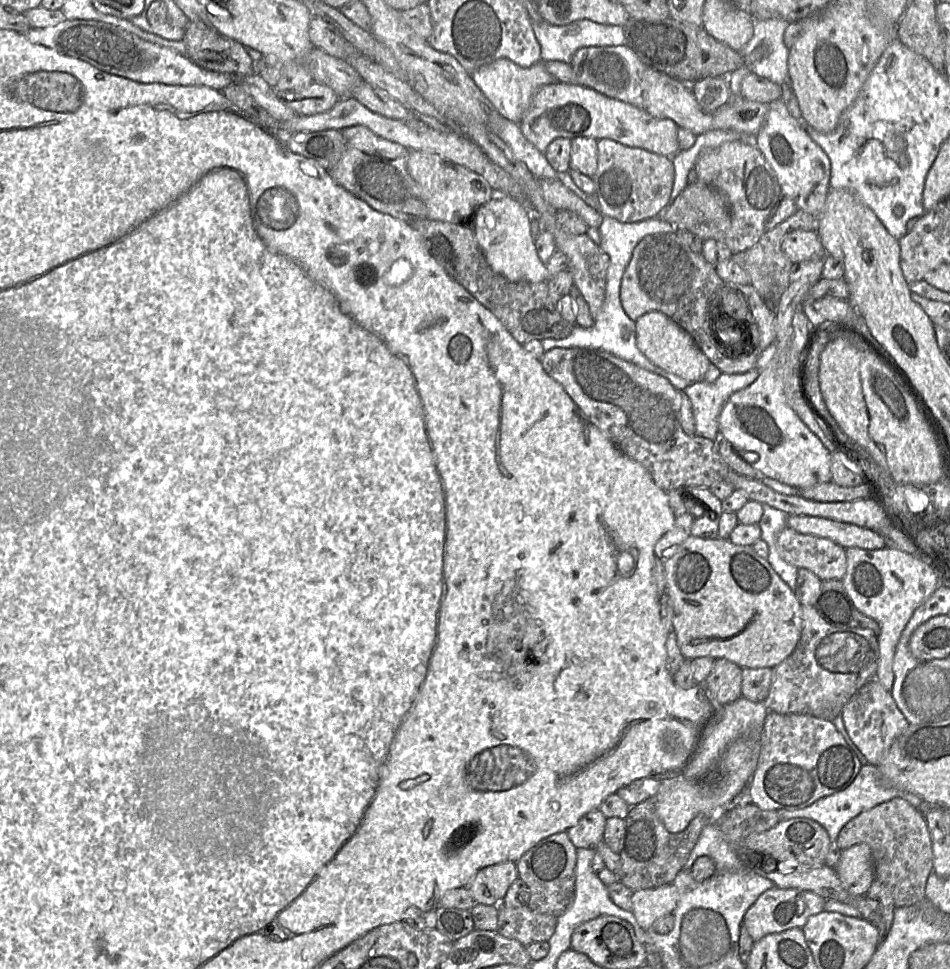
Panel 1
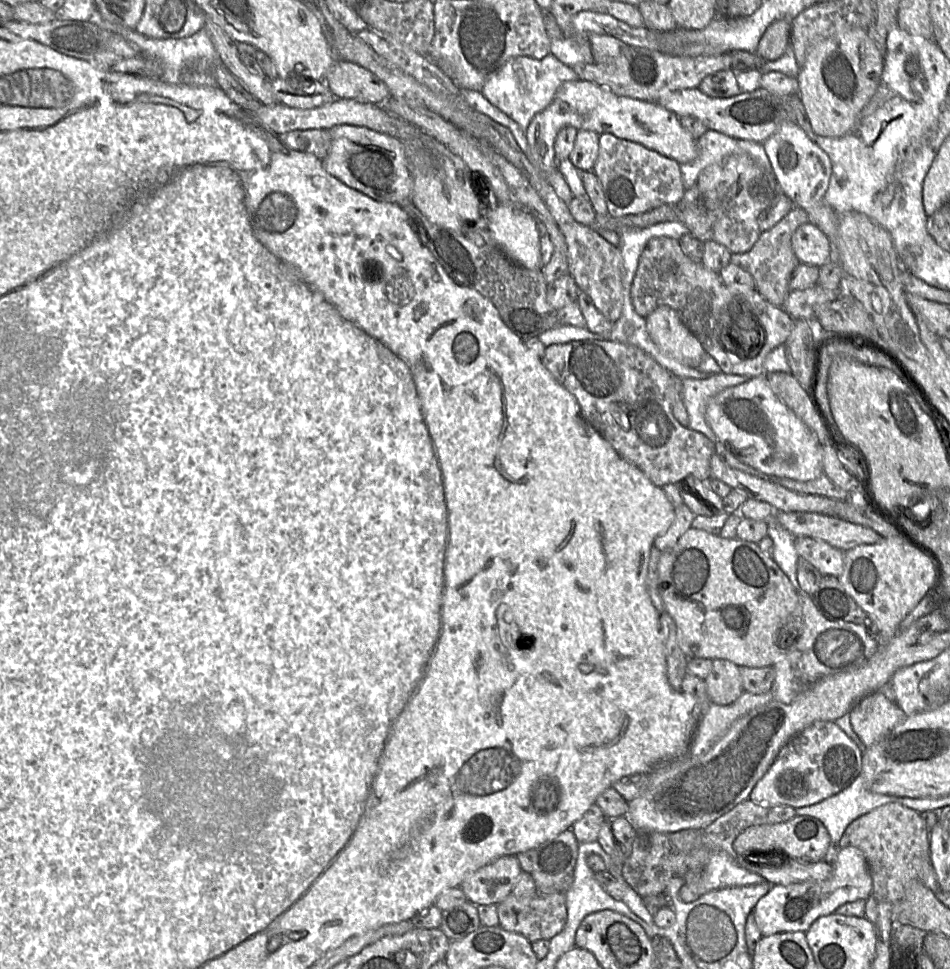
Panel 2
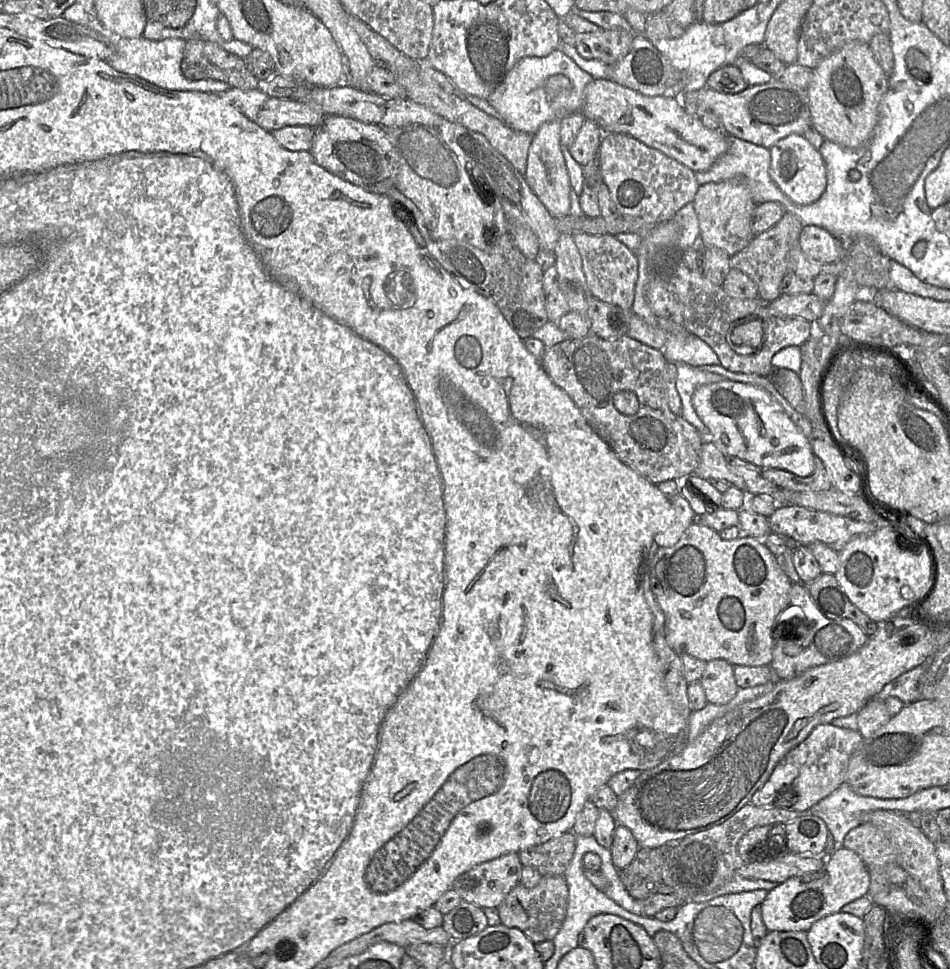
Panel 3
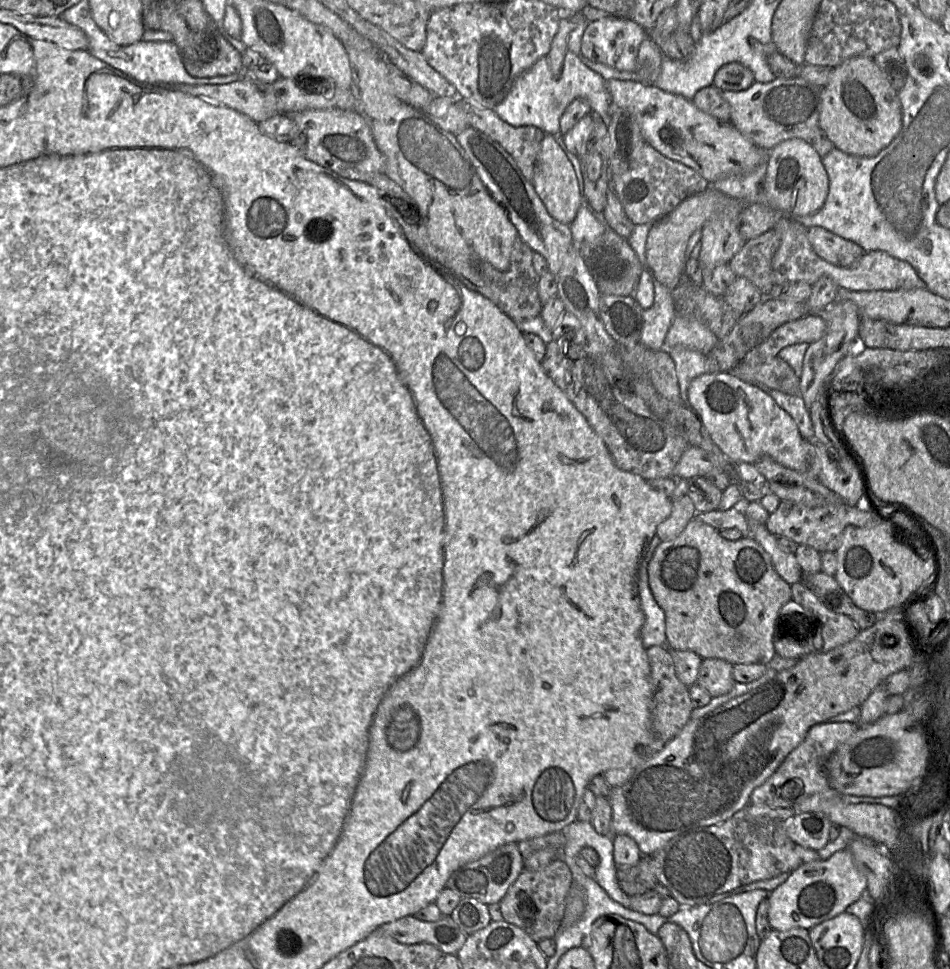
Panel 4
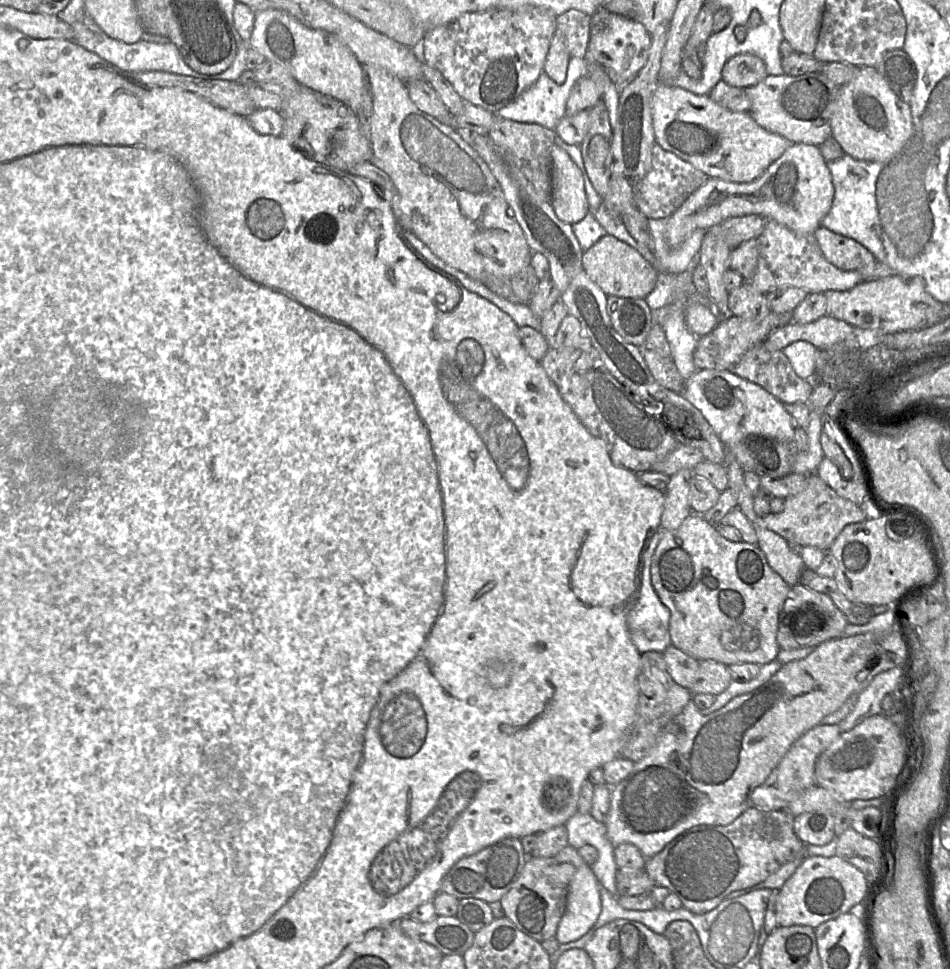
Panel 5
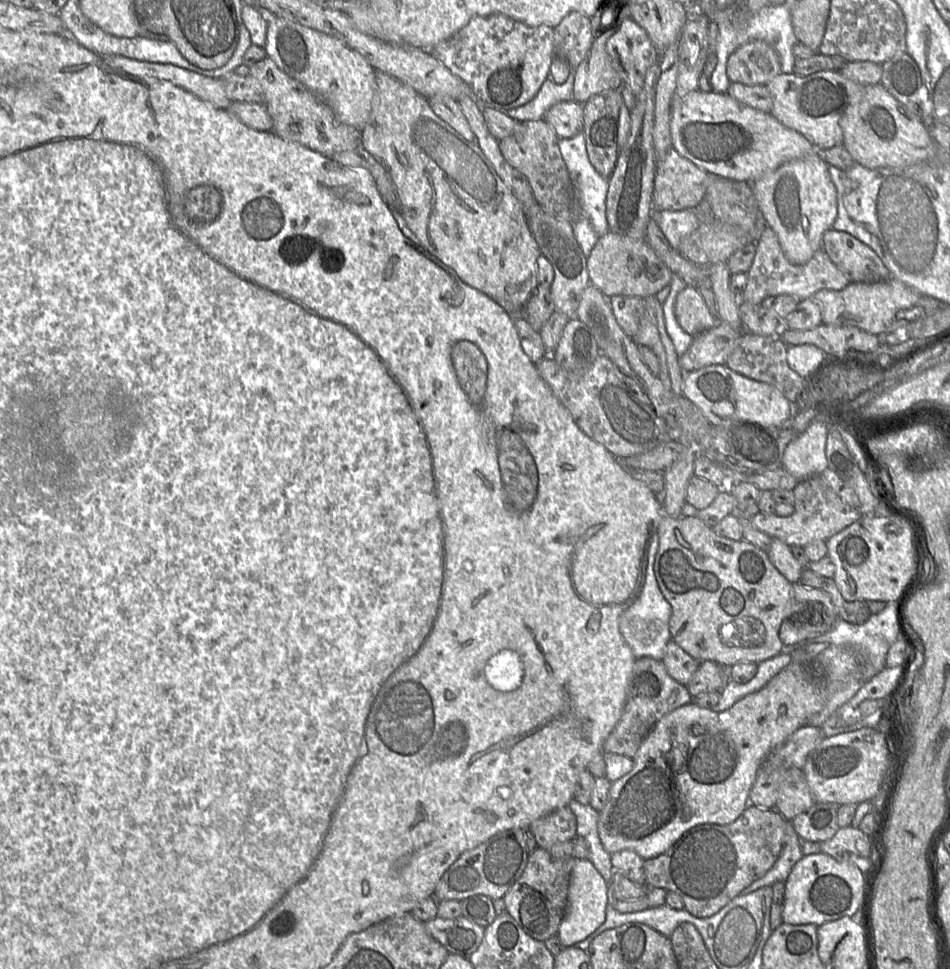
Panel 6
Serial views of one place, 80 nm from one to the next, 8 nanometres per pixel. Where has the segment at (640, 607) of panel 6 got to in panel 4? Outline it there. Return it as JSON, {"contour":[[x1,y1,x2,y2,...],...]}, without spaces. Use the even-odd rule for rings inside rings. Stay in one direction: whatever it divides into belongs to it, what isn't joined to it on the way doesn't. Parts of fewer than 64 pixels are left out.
{"contour":[[654,535,640,571,639,597,645,616,645,622,641,628,641,638,646,650,652,646,666,646,667,642,665,614,651,592,648,573,650,560,660,542,659,537]]}

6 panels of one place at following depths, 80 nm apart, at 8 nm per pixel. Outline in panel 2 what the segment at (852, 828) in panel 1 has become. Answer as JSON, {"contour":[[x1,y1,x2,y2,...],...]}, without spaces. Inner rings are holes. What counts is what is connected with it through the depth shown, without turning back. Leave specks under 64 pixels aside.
{"contour":[[897,802,880,806,855,819,845,829,838,845,862,851,872,877,871,895,877,901,892,905,903,899,909,881,918,880,913,858,928,859,930,855,929,830,920,813]]}

